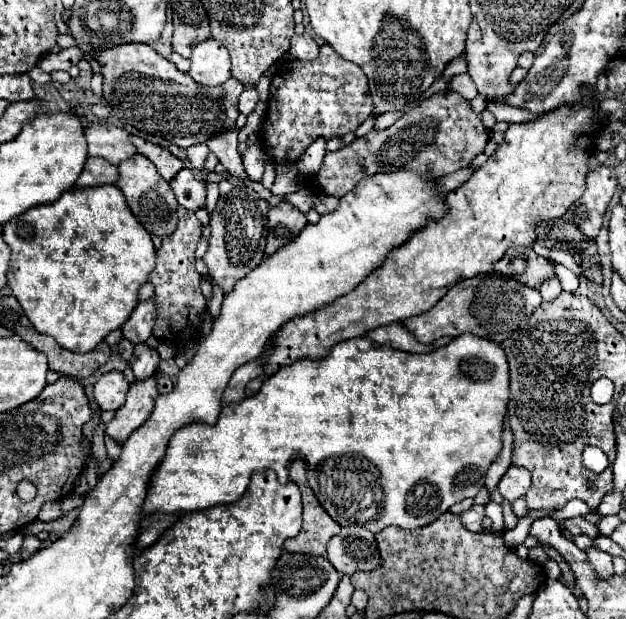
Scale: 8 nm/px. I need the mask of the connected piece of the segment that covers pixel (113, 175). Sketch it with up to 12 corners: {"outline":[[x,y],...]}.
{"outline":[[88,157],[74,187],[116,183],[118,167]]}

